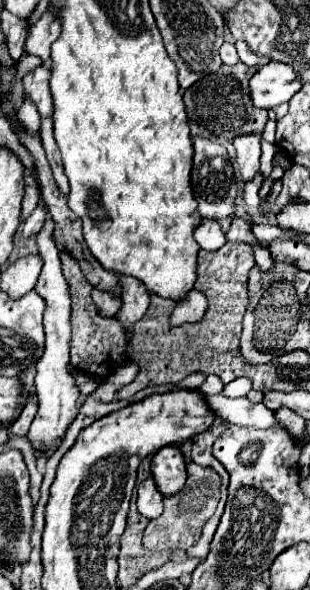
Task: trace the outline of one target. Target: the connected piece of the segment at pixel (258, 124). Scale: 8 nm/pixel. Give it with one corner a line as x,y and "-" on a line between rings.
238,63
234,67
222,65
216,73
210,73
204,79
200,79
198,83
194,83
190,89
184,91
184,105
186,105
188,119
228,141
232,141
240,135
262,133
262,129
268,121
268,115
264,109
256,109
250,103
248,79
254,75
254,71
256,71
256,67
248,67
244,63

